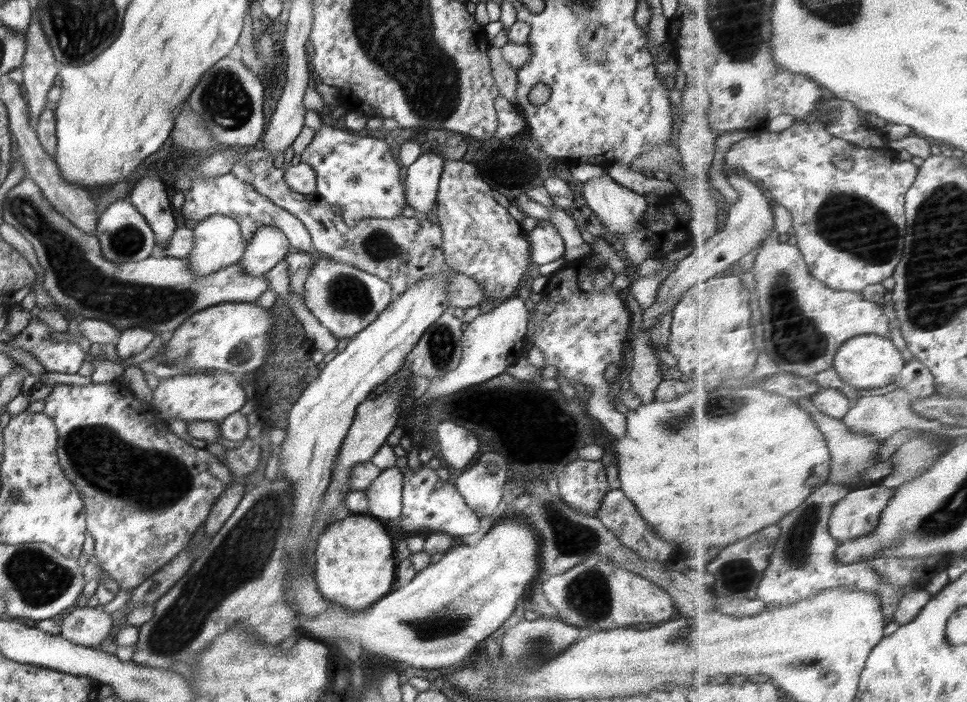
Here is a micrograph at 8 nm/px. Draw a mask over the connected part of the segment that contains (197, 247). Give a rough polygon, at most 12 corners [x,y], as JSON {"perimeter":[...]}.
{"perimeter":[[201,220],[186,260],[196,277],[237,264],[246,248],[239,224]]}

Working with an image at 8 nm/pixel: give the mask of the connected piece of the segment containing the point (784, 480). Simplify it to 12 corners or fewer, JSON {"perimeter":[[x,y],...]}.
{"perimeter":[[796,399],[625,413],[619,489],[691,562],[829,482]]}

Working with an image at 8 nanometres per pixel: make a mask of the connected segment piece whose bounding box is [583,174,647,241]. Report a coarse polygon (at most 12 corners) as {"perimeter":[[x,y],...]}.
{"perimeter":[[608,174],[583,184],[583,197],[612,241],[632,232],[646,199]]}

